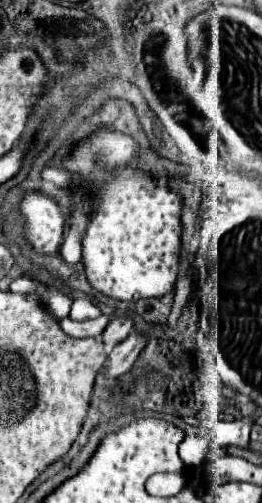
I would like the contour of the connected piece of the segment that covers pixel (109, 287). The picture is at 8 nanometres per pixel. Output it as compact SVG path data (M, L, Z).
M101 127L91 139L79 143L69 155L61 157L61 165L67 171L83 175L99 193L99 205L89 219L83 241L87 279L93 289L121 301L169 293L175 285L179 267L179 215L183 201L169 189L167 181L153 179L129 165L137 153L139 145L129 135L117 133L111 127Z

